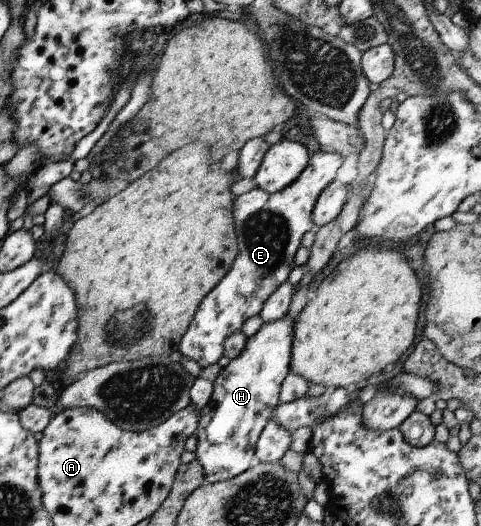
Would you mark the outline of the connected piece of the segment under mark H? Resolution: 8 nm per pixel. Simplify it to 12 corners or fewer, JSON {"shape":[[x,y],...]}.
{"shape":[[288,314],[213,382],[196,459],[206,485],[256,462],[291,372]]}

